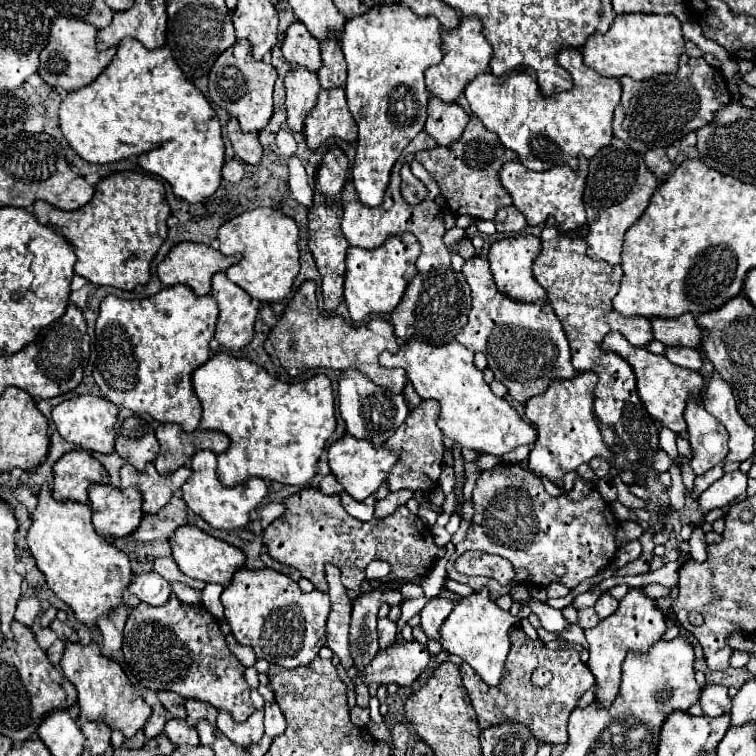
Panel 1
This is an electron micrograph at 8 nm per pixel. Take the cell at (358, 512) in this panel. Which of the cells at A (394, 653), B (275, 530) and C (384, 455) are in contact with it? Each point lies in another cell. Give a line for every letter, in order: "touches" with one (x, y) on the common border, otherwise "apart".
A: apart
B: touches (349, 514)
C: touches (355, 498)

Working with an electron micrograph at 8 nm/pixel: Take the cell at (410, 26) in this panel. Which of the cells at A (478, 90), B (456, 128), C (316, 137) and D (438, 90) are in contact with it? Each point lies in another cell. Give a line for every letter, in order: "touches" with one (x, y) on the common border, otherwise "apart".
A: apart
B: touches (426, 112)
C: touches (351, 115)
D: touches (433, 64)

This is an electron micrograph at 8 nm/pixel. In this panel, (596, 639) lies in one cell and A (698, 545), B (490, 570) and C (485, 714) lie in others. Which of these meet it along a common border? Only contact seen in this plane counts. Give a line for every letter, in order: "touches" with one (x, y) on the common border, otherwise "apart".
A: apart
B: apart
C: touches (591, 672)

